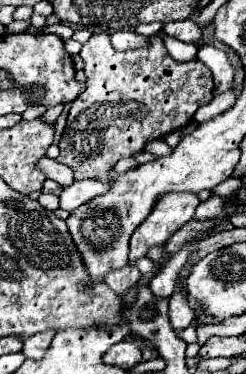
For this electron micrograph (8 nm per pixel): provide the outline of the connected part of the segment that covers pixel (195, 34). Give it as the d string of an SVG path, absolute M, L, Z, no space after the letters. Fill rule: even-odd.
M187 19L187 21L169 21L163 25L163 31L169 35L169 37L175 37L183 43L197 43L201 39L201 27Z

